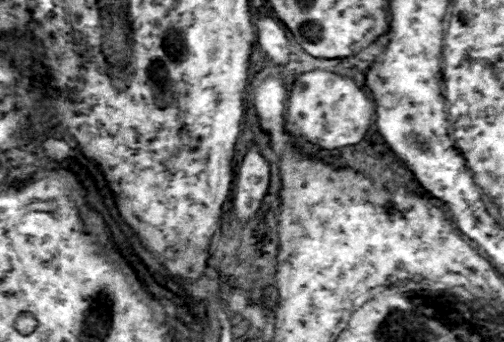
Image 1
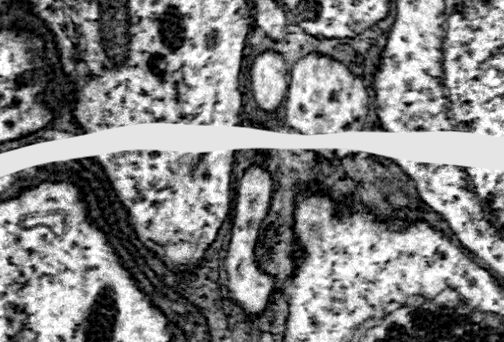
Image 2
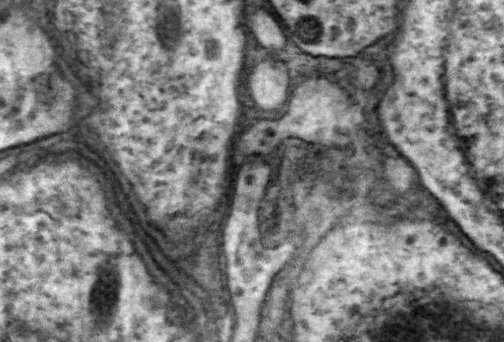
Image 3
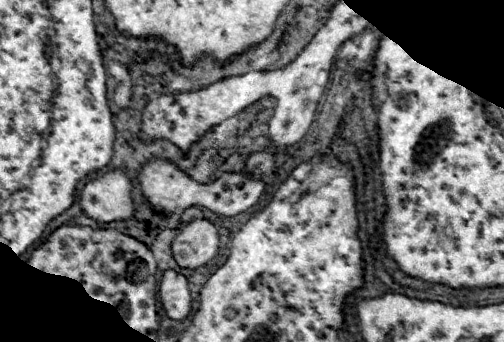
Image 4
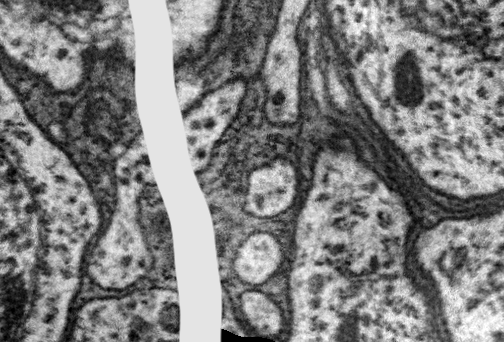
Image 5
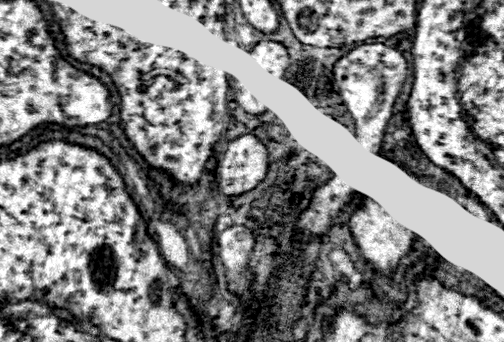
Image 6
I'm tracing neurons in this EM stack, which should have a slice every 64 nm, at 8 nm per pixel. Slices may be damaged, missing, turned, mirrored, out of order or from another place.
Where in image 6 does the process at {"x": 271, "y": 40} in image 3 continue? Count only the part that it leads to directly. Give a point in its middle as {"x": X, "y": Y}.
{"x": 258, "y": 10}

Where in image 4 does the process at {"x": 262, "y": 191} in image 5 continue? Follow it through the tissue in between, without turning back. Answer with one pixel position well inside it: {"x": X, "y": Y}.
{"x": 167, "y": 187}

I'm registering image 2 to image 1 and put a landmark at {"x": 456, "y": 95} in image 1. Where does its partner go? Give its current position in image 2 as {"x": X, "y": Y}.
{"x": 455, "y": 83}

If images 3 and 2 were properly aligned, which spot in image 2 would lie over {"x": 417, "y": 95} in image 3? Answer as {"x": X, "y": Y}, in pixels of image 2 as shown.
{"x": 416, "y": 83}

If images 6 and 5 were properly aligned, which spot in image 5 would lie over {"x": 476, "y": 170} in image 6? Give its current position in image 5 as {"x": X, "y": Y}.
{"x": 24, "y": 149}

